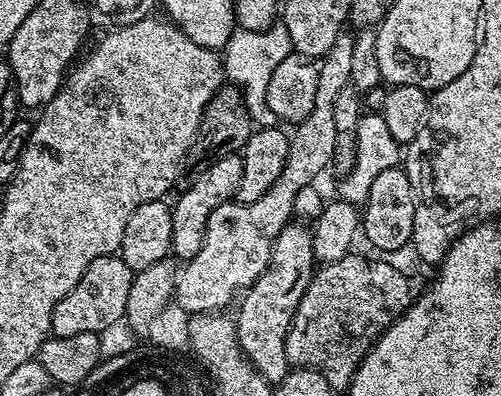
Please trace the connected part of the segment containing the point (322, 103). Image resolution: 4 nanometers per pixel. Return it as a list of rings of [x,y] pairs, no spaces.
[[[354,34],[339,35],[337,41],[333,41],[333,49],[318,60],[317,101],[313,101],[313,113],[309,113],[309,117],[290,132],[285,169],[281,169],[281,177],[273,181],[269,193],[265,193],[265,197],[257,197],[257,201],[252,203],[222,203],[209,213],[205,245],[201,245],[201,253],[197,253],[197,257],[182,264],[175,281],[174,302],[179,302],[180,309],[187,311],[188,316],[222,312],[231,298],[234,300],[240,292],[255,284],[257,277],[261,277],[269,265],[277,233],[292,222],[297,193],[302,186],[314,184],[315,178],[326,167],[332,166],[339,136],[337,124],[333,122],[333,101],[337,101],[337,93],[350,84],[354,44]]]

